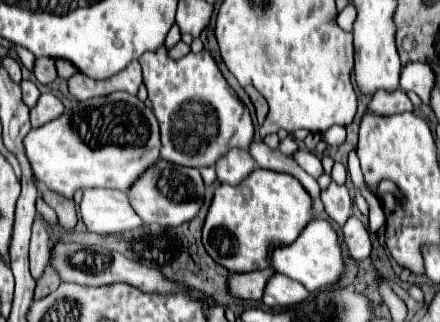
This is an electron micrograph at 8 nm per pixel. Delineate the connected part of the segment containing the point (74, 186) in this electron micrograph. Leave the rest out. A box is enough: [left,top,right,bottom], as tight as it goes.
[25,91,161,199]

